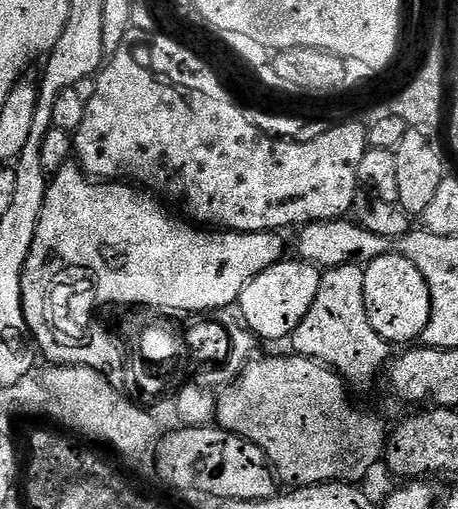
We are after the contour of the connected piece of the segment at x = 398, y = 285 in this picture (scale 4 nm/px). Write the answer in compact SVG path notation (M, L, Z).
M383 253L365 267L365 308L371 321L371 329L375 329L375 333L379 333L379 337L383 337L386 343L412 344L420 340L423 329L427 329L427 321L431 317L431 293L423 273L419 273L419 269L415 269L415 265L411 265L411 261L407 261L401 255Z

